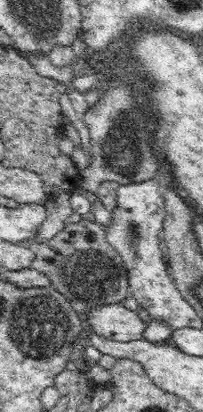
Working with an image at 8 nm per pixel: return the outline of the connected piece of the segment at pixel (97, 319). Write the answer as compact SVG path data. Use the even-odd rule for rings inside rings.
M71 302L76 313L86 313L87 322L96 334L118 342L128 342L143 338L145 326L136 315L121 303L90 308L84 302Z

